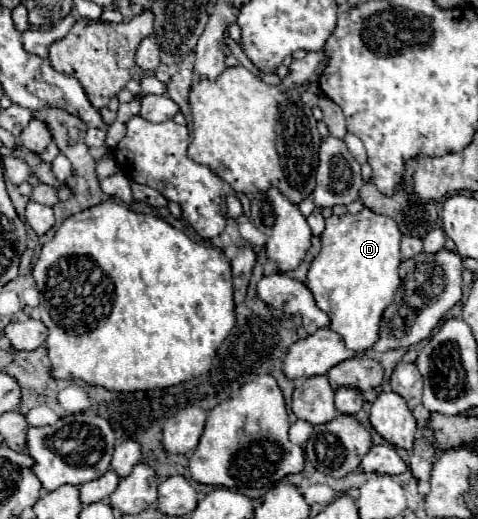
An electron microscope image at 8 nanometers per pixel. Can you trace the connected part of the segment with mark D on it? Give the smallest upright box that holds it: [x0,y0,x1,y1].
[307,209,401,353]

